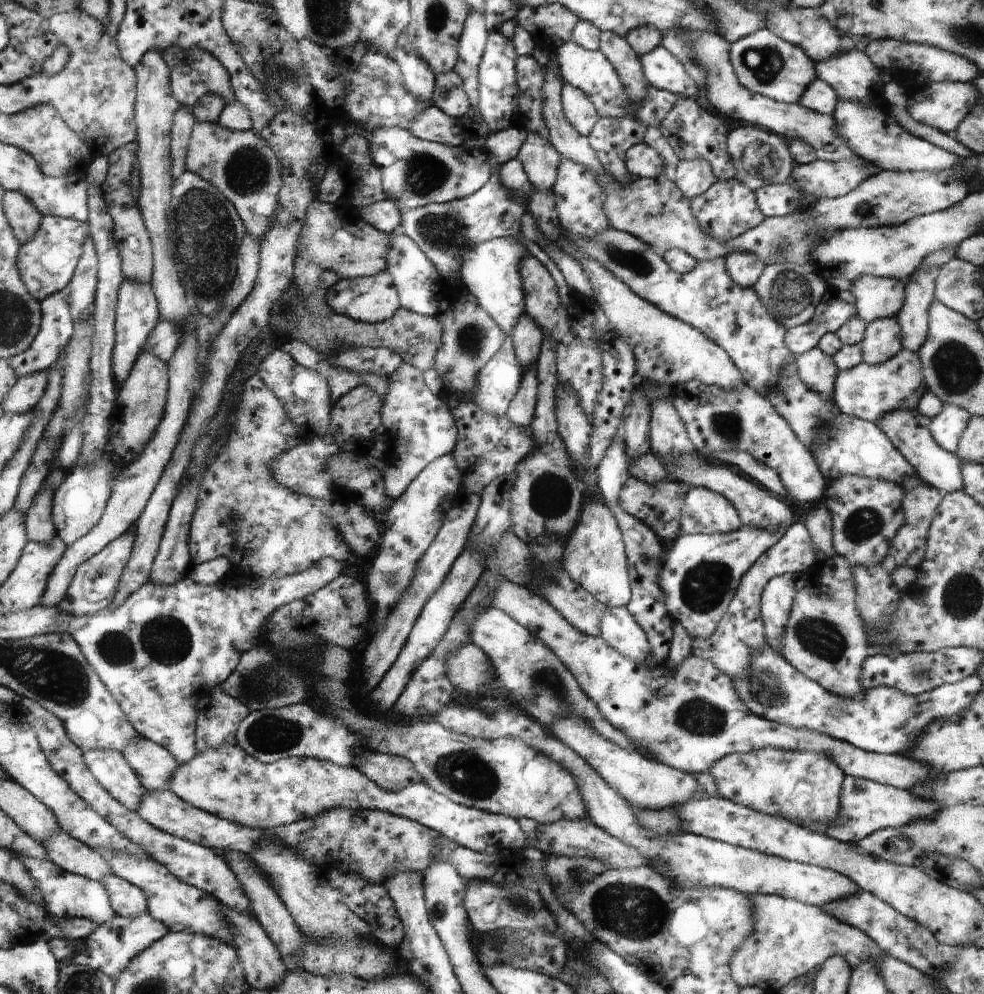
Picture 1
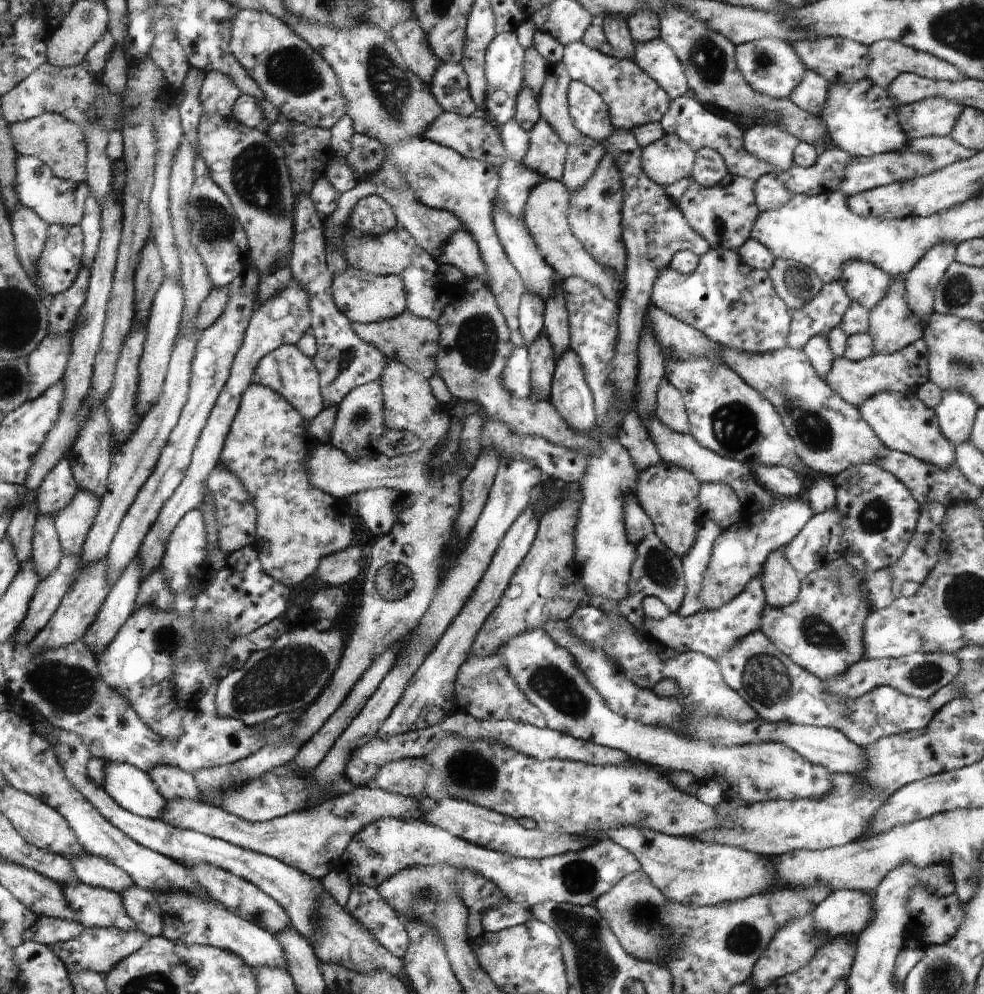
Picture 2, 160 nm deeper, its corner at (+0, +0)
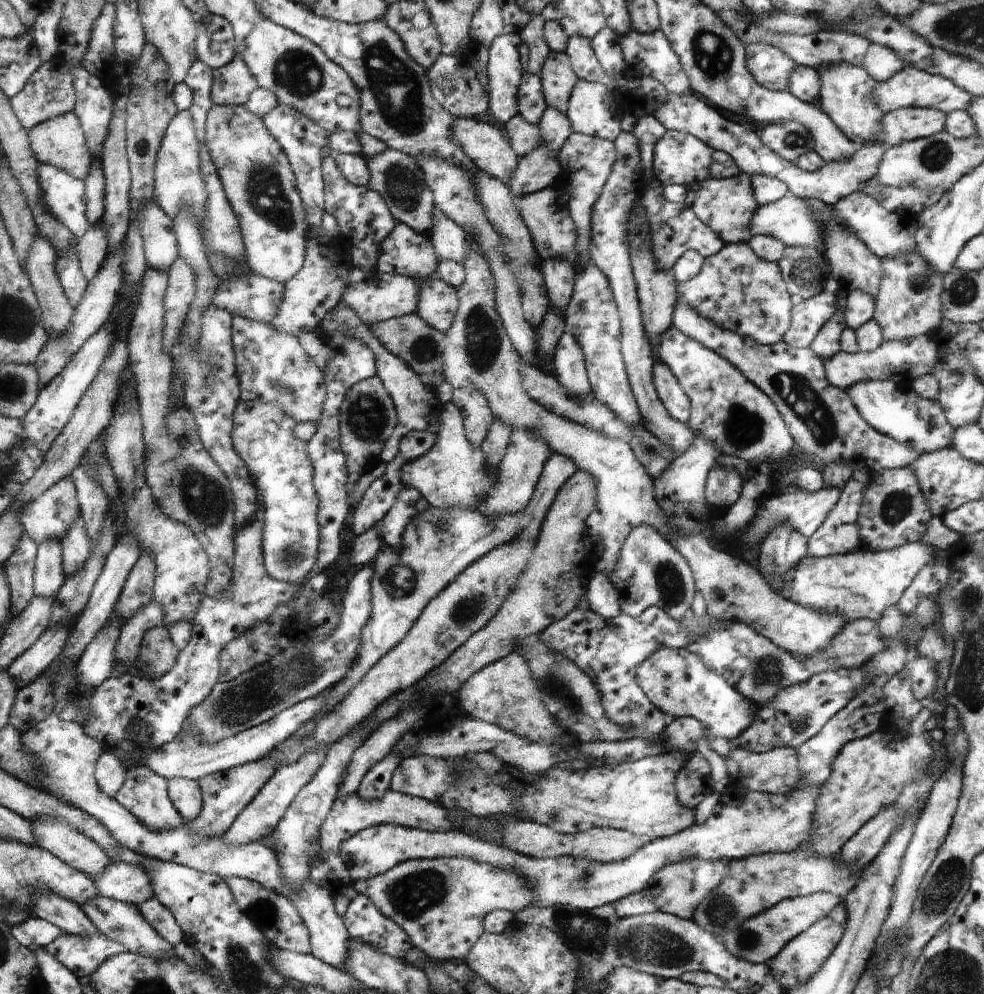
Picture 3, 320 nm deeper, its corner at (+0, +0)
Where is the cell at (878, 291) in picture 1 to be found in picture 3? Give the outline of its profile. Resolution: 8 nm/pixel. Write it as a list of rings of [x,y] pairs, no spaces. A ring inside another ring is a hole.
[[[804,197],[802,200],[805,201],[808,210],[811,210],[821,242],[824,242],[824,246],[826,246],[826,256],[832,266],[832,278],[836,280],[835,284],[838,290],[844,291],[846,294],[853,290],[859,290],[875,297],[879,291],[880,280],[882,280],[881,260],[874,256],[870,249],[854,236],[854,233],[850,234],[851,230],[848,230],[835,215],[834,207],[814,197]]]

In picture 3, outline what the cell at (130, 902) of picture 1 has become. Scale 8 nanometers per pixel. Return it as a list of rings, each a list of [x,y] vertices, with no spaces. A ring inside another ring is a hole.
[[[155,896],[137,907],[142,916],[174,947],[182,940],[187,940],[176,917],[169,911],[169,908],[165,908],[161,901],[156,900]]]

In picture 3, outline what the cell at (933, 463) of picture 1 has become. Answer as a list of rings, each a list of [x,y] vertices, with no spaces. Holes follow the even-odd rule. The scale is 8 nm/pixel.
[[[868,379],[846,390],[860,416],[878,432],[910,444],[924,453],[931,453],[953,444],[955,428],[948,422],[941,404],[922,398],[909,384],[899,385],[894,380]]]

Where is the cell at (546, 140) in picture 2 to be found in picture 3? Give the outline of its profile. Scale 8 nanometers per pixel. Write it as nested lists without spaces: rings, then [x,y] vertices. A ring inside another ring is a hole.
[[[546,107],[538,125],[541,128],[542,140],[557,154],[573,134],[569,117],[554,107]]]

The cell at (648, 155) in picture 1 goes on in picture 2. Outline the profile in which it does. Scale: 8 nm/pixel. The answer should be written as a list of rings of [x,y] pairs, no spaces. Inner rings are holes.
[[[665,133],[656,142],[645,146],[641,159],[645,173],[656,184],[667,187],[681,178],[690,182],[696,150],[677,134]]]

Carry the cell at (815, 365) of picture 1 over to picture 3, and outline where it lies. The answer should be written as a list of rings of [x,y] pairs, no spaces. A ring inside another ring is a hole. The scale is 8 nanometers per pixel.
[[[838,291],[836,312],[832,318],[820,328],[810,348],[822,359],[830,358],[841,350],[841,334],[847,327],[845,321],[846,292]]]

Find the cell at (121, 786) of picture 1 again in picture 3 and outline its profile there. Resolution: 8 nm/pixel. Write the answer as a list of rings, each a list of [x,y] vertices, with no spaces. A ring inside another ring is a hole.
[[[138,765],[129,770],[124,786],[113,797],[150,829],[170,831],[186,824],[173,801],[169,799],[168,780],[144,765]]]

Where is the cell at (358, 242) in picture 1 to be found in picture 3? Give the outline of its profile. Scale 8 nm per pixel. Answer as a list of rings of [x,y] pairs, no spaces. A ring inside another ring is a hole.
[[[398,223],[392,234],[381,244],[381,258],[377,262],[380,273],[404,275],[413,279],[424,279],[436,275],[440,266],[440,258],[433,247],[433,239],[429,234],[416,232],[409,225]]]

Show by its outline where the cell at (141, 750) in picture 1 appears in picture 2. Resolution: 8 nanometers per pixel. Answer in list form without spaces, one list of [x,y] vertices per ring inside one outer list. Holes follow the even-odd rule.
[[[161,765],[148,773],[168,802],[172,799],[199,800],[200,788],[196,778],[180,767]]]

